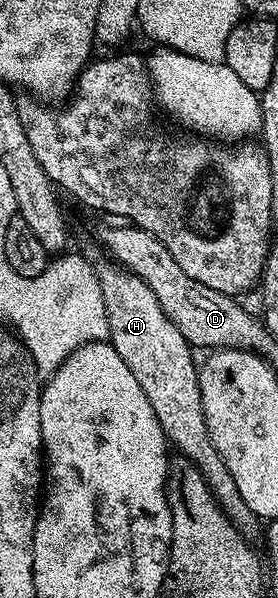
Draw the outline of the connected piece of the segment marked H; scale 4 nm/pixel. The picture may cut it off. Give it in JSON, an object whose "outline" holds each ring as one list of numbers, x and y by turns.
{"outline":[[113,261,105,262,99,262,96,270,100,293,104,293,104,309,108,309,109,343,116,349,116,353,120,353,120,361,124,361,128,369,132,369,132,377,140,381,140,389,144,389,148,405,152,405,152,413,156,413,156,421,160,421,160,429,166,434,167,444,173,450,175,447,178,450,175,452,181,458,200,469,222,511,243,535,253,536,253,531,260,526,260,520,252,513,252,509,248,509,244,497,240,497,236,481,232,481,232,473,228,465,224,465,224,457,220,457,208,433,198,384,200,367,197,362,194,364,195,352,184,333,180,333,180,329,176,329,176,325,168,321,152,289,148,289,148,285,140,281,140,277,136,277,125,267,119,267]]}

